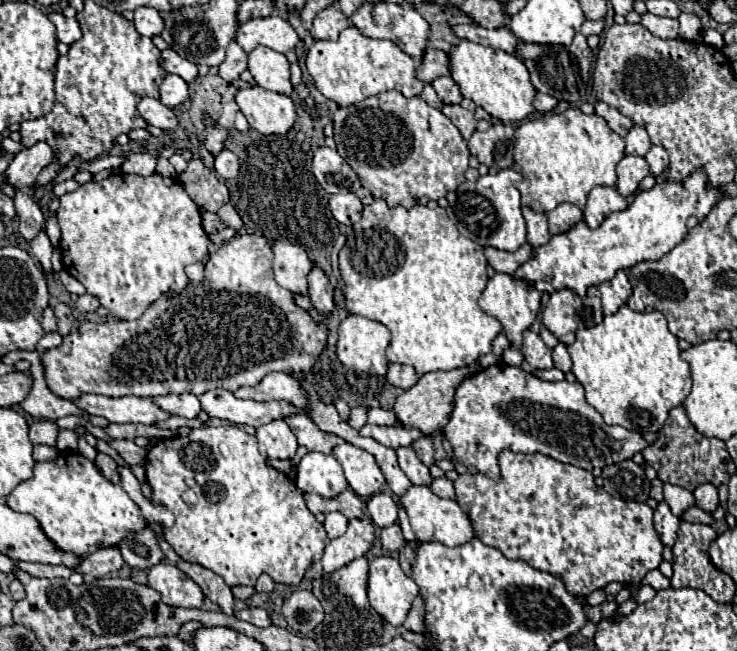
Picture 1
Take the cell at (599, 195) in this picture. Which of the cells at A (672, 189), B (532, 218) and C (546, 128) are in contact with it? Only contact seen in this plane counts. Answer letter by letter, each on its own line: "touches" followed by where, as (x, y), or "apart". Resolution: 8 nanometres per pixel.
A: touches (604, 218)
B: apart
C: touches (591, 189)

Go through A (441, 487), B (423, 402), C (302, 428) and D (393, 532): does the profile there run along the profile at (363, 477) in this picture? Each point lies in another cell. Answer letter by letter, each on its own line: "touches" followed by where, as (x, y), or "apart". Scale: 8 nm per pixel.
A: apart
B: apart
C: touches (336, 446)
D: apart

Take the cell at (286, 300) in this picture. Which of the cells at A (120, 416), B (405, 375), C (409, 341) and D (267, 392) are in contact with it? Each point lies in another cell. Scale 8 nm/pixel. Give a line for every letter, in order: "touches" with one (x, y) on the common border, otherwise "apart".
A: touches (113, 397)
B: apart
C: apart
D: touches (262, 376)

